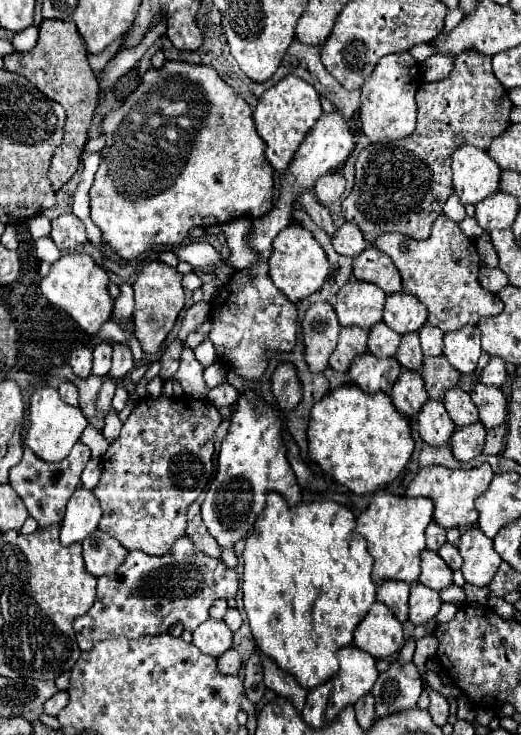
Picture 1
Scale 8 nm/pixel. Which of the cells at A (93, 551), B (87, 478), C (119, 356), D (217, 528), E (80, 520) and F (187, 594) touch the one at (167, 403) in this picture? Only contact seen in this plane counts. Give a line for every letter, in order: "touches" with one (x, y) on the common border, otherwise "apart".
A: touches (113, 537)
B: touches (100, 474)
C: apart
D: touches (214, 471)
E: touches (99, 505)
F: touches (157, 555)

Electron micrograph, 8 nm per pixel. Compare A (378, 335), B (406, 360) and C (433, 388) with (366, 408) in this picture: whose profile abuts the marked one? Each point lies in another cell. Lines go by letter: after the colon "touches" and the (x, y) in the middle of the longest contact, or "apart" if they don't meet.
A: apart
B: apart
C: apart

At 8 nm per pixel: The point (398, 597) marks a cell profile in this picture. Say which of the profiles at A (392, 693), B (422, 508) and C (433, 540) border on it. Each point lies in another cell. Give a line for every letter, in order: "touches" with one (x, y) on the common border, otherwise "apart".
A: apart
B: touches (395, 579)
C: apart

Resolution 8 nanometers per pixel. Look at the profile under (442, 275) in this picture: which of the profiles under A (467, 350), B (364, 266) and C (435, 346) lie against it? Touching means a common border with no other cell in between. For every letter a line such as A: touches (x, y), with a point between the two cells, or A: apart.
A: touches (460, 327)
B: touches (392, 262)
C: touches (436, 326)

